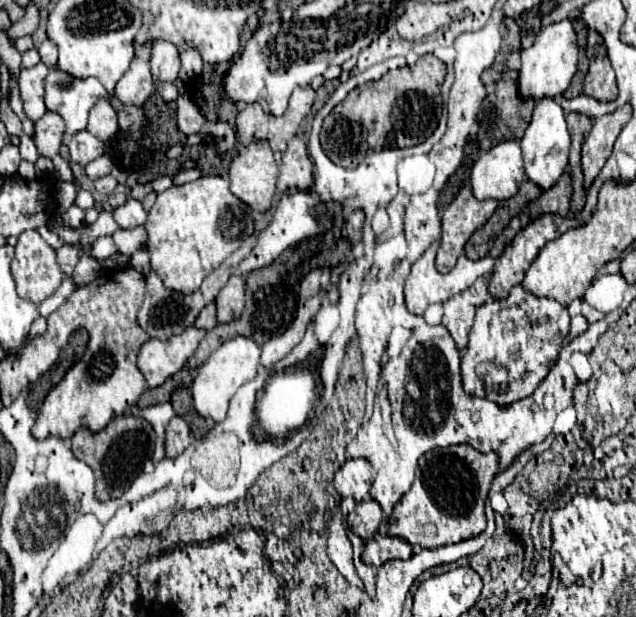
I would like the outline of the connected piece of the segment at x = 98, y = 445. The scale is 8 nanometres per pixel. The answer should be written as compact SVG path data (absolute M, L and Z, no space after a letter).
M120 416L114 418L102 432L92 434L90 430L80 430L72 436L72 452L78 460L86 462L96 476L96 500L120 498L130 482L134 480L134 470L138 462L146 462L154 452L154 430L142 418Z

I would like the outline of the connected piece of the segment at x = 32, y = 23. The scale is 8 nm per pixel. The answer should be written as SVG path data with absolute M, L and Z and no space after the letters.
M30 2L30 4L26 6L24 18L22 18L20 22L12 24L12 26L6 30L6 34L8 34L10 44L14 44L14 40L18 40L20 36L24 36L24 34L34 34L36 28L38 28L38 8Z

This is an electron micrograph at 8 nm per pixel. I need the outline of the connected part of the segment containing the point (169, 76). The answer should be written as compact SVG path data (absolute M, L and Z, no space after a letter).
M156 40L154 48L152 48L152 74L154 74L154 82L160 80L176 80L178 72L180 72L180 56L178 56L178 48L168 42L168 40Z

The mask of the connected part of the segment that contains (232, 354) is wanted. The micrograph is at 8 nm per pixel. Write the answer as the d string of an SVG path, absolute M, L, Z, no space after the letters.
M232 338L228 342L224 342L224 346L220 346L200 368L198 368L198 376L192 382L192 398L194 398L194 408L202 418L210 418L214 422L222 422L226 418L226 410L228 410L228 400L234 396L234 392L248 380L252 380L258 375L269 375L266 370L258 367L258 358L262 356L262 346L256 342L252 342L250 338Z

